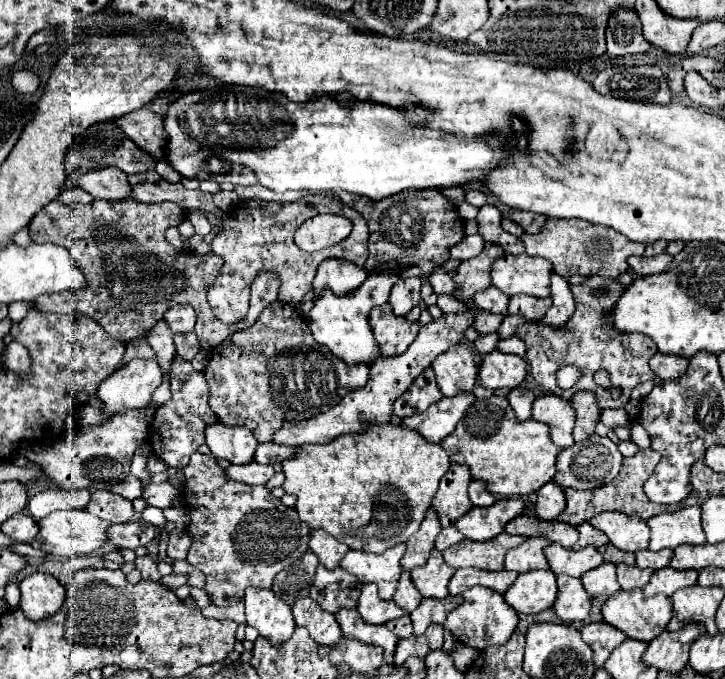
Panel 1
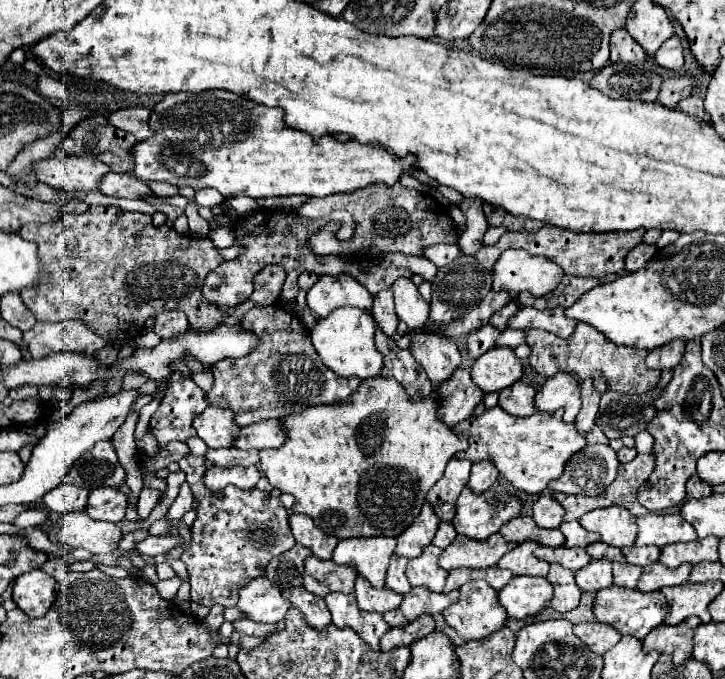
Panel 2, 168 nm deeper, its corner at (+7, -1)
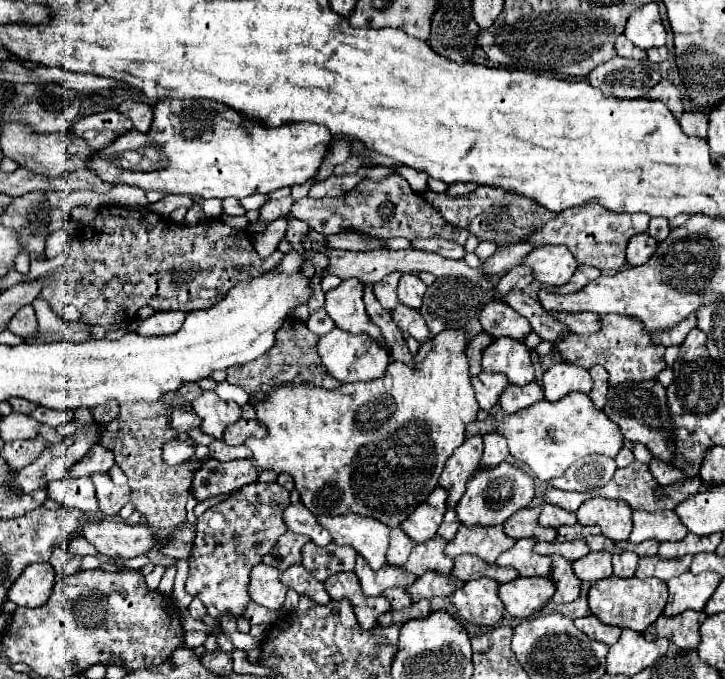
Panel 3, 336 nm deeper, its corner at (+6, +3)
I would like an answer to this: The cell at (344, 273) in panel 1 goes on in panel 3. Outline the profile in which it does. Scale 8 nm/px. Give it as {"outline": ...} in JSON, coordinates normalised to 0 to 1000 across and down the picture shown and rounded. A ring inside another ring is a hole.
{"outline":[[[472,414],[463,426],[450,432],[450,452],[458,473],[488,493],[508,493],[521,508],[527,508],[532,517],[538,517],[535,505],[527,499],[527,490],[521,482],[510,473],[502,443],[499,443],[499,417],[497,414]]]}

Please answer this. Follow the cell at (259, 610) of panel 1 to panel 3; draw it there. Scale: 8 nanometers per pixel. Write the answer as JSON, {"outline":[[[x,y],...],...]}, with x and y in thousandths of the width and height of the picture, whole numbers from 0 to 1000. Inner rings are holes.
{"outline":[[[356,829],[345,841],[345,879],[350,888],[364,891],[367,897],[386,897],[392,891],[392,879],[397,865],[386,856],[386,841],[375,832]]]}

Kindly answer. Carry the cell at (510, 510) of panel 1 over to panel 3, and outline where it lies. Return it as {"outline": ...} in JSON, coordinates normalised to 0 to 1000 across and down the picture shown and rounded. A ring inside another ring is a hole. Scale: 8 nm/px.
{"outline":[[[695,679],[692,685],[684,688],[662,688],[646,708],[643,726],[629,744],[629,756],[637,770],[648,773],[692,773],[701,761],[706,761],[714,750],[728,747],[731,738],[737,735],[737,708],[731,700],[726,700],[720,691],[712,685]]]}

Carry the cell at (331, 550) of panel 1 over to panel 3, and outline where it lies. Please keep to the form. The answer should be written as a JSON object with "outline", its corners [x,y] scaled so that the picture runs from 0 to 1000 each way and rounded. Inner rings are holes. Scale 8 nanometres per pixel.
{"outline":[[[417,741],[397,744],[392,750],[392,770],[400,782],[425,788],[436,803],[452,803],[458,797],[455,785],[444,773],[439,773],[436,761]]]}

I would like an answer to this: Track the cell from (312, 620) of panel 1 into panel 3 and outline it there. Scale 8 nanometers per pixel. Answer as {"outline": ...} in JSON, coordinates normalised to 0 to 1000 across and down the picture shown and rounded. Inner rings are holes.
{"outline":[[[411,829],[411,832],[400,832],[400,835],[386,847],[386,853],[389,853],[389,859],[397,862],[400,867],[408,867],[414,876],[425,876],[428,882],[433,882],[433,885],[441,888],[441,891],[447,891],[447,888],[455,885],[455,876],[450,873],[447,862],[444,862],[439,853],[428,850],[428,844],[425,844],[414,829]]]}

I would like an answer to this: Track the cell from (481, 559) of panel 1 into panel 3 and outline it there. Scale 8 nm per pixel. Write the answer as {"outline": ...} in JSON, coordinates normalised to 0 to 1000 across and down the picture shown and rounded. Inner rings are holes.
{"outline":[[[634,773],[629,791],[615,803],[615,817],[632,820],[637,814],[648,814],[670,823],[673,829],[681,829],[687,817],[703,809],[709,800],[712,797],[695,785],[692,773],[679,773],[679,776]]]}

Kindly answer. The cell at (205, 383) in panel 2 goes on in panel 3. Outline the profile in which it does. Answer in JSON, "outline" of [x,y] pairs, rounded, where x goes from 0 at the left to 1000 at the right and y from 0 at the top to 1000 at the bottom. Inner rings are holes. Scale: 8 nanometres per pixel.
{"outline":[[[314,561],[301,564],[295,576],[298,576],[301,585],[306,585],[309,591],[323,591],[323,594],[328,594],[328,596],[339,596],[339,594],[342,594],[339,576],[337,576],[334,570],[328,570],[328,567],[317,567]]]}

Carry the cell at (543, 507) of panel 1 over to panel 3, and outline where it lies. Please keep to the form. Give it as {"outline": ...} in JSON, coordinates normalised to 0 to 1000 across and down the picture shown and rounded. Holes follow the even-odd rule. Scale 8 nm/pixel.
{"outline":[[[750,744],[745,761],[742,761],[742,770],[748,776],[775,776],[775,773],[792,773],[794,770],[794,758],[781,753],[781,750],[770,750],[764,744]]]}

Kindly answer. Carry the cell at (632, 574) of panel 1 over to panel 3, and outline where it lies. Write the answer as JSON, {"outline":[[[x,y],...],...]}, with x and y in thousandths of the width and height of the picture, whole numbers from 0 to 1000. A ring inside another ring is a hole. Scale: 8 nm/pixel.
{"outline":[[[861,811],[861,814],[847,814],[844,817],[844,832],[847,832],[847,847],[850,850],[872,850],[874,841],[877,841],[877,832],[880,832],[880,820],[869,811]]]}

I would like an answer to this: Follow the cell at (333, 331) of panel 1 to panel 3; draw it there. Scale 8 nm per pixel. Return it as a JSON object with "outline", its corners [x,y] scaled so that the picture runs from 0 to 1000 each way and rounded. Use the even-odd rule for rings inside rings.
{"outline":[[[461,485],[450,490],[450,496],[441,496],[439,502],[439,523],[444,529],[444,538],[452,543],[452,549],[466,558],[469,564],[486,564],[486,561],[513,561],[530,552],[538,526],[532,514],[521,511],[519,502],[510,502],[505,493],[486,493],[472,485]]]}

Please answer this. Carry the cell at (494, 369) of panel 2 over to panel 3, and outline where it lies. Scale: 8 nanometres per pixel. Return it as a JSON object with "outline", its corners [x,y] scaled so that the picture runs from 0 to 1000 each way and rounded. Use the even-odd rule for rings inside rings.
{"outline":[[[687,496],[679,502],[679,508],[665,520],[665,543],[668,546],[690,546],[701,555],[709,567],[726,567],[737,558],[737,541],[731,529],[731,514],[720,502],[709,502],[706,496]]]}

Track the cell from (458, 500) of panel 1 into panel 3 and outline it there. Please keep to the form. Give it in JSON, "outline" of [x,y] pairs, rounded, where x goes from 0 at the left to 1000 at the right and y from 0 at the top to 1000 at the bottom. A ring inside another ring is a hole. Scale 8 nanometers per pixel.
{"outline":[[[654,641],[637,652],[632,667],[623,667],[621,679],[615,679],[615,691],[607,700],[607,714],[618,720],[618,747],[626,747],[643,723],[643,708],[659,694],[662,676],[668,667],[665,644]]]}

